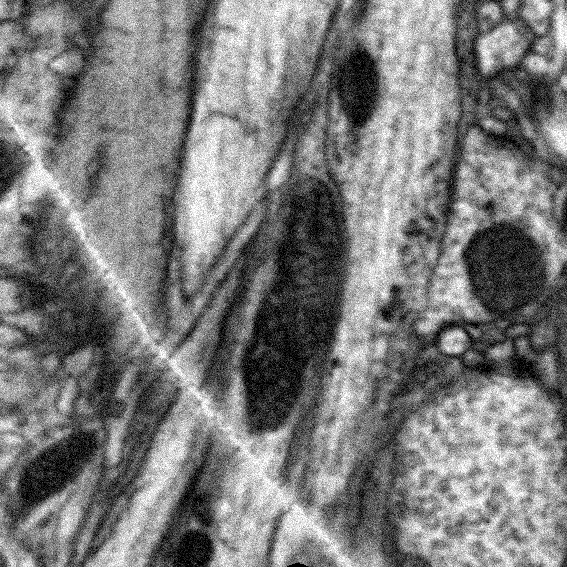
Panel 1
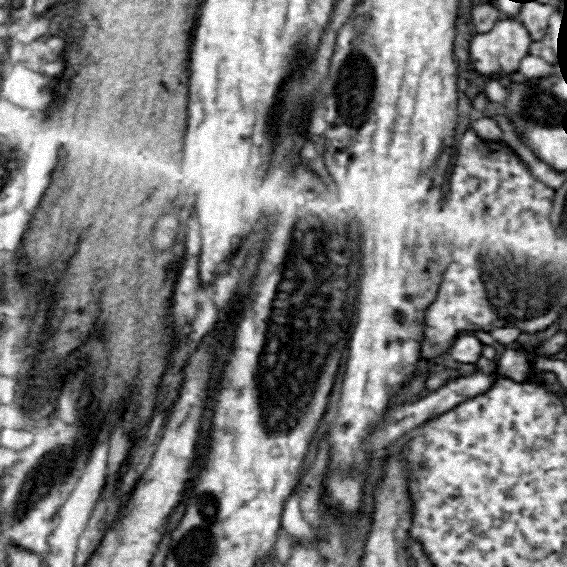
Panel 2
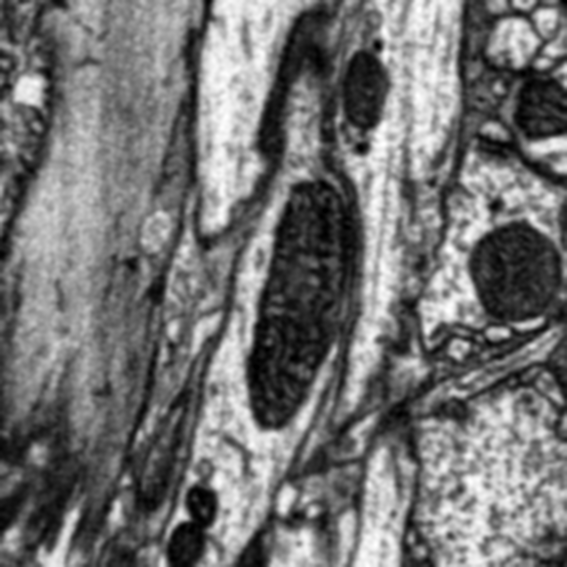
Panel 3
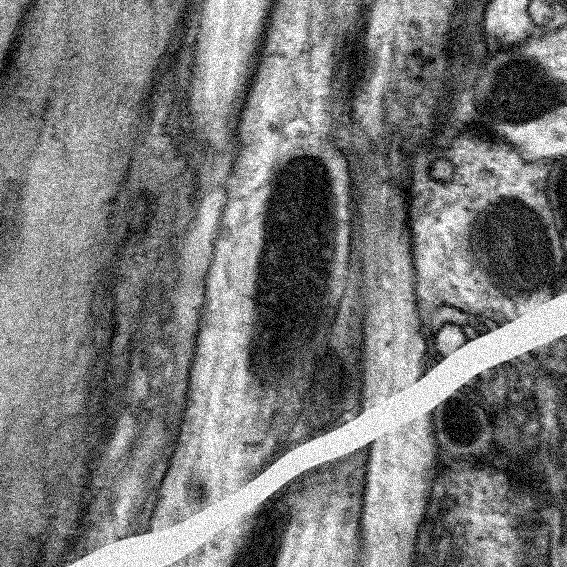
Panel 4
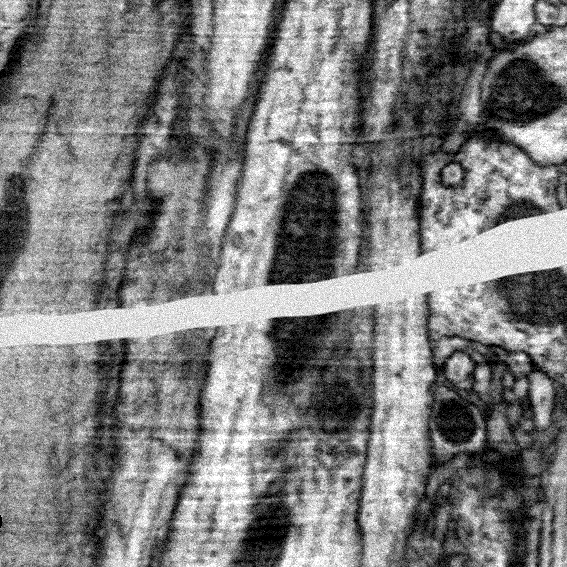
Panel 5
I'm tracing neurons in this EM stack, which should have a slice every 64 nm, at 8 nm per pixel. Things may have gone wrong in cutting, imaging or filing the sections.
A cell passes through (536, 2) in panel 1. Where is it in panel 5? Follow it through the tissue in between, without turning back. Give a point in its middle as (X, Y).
(546, 14)

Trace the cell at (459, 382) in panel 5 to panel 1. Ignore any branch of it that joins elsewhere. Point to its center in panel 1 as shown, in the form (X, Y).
(453, 342)

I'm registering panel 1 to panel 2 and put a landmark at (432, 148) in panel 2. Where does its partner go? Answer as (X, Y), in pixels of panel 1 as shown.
(435, 144)

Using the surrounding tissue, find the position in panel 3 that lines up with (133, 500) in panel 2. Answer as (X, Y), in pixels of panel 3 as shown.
(125, 498)

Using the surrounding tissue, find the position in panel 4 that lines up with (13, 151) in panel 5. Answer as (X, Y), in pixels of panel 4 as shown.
(9, 156)

